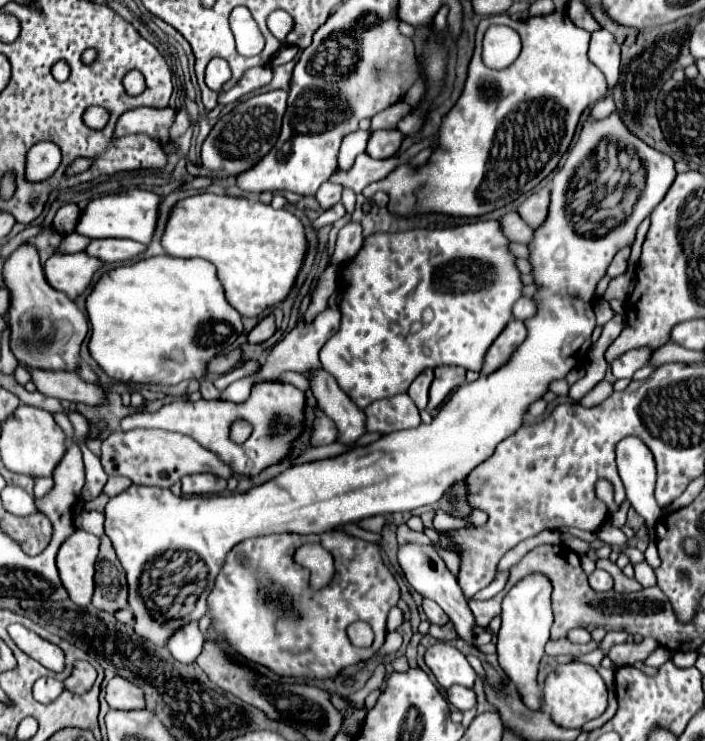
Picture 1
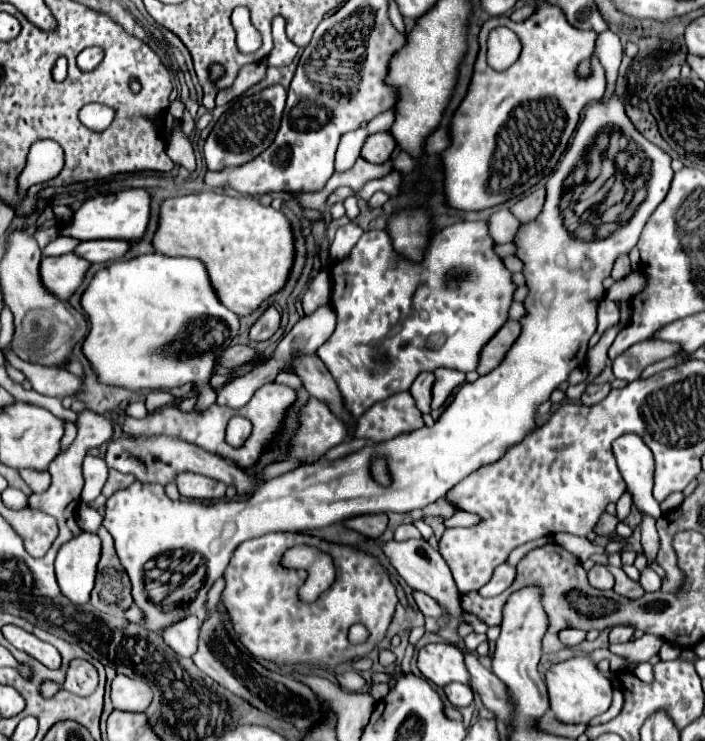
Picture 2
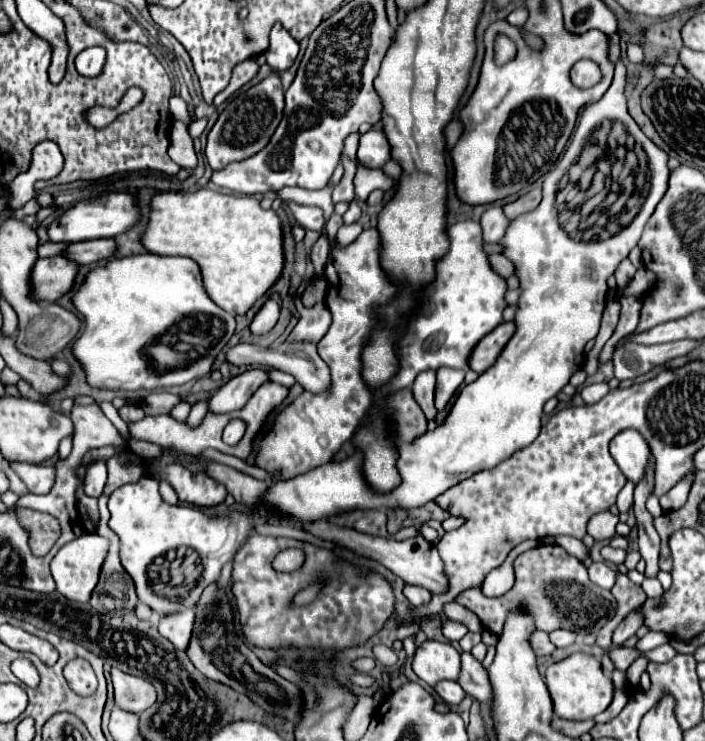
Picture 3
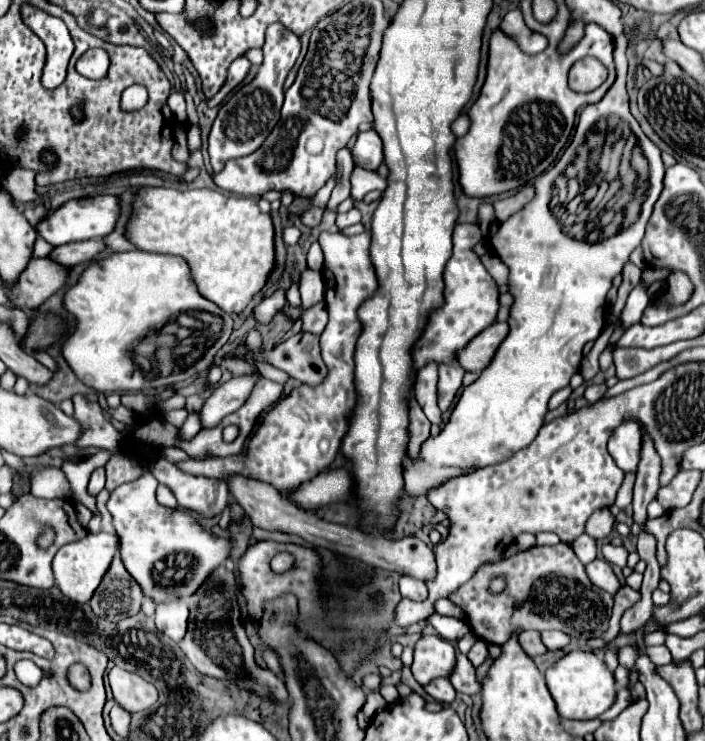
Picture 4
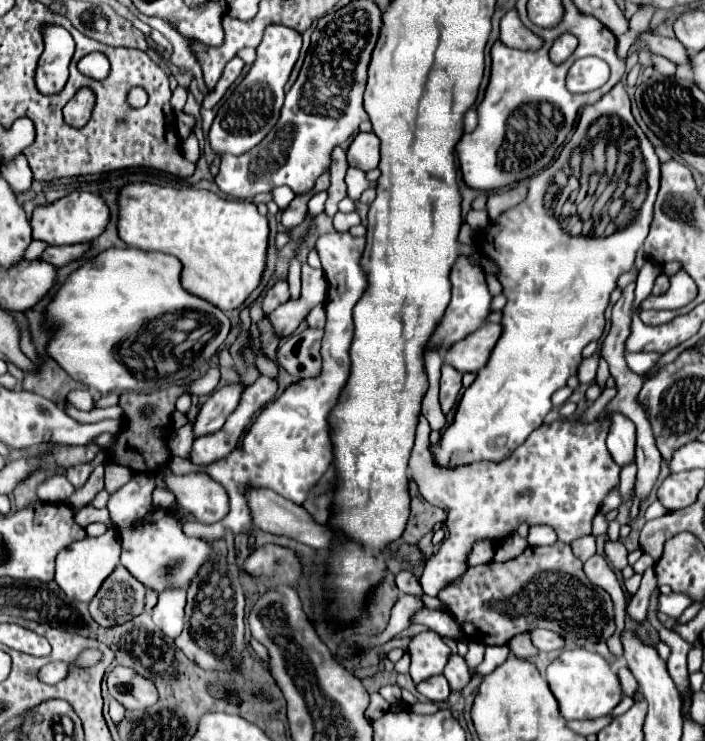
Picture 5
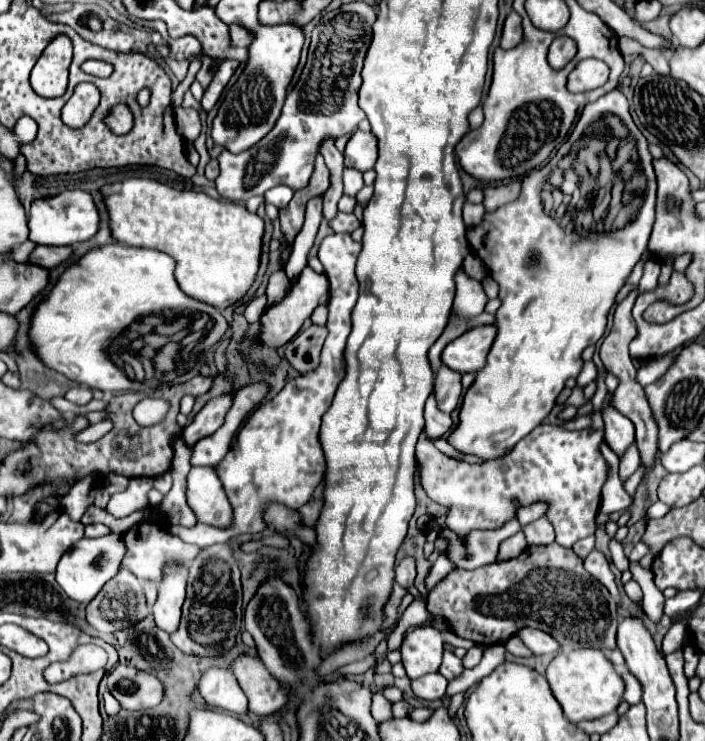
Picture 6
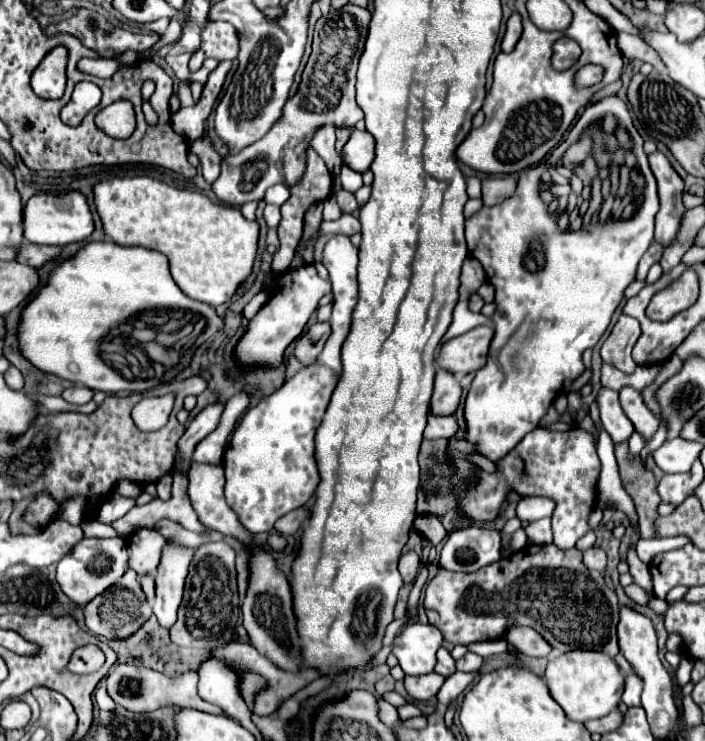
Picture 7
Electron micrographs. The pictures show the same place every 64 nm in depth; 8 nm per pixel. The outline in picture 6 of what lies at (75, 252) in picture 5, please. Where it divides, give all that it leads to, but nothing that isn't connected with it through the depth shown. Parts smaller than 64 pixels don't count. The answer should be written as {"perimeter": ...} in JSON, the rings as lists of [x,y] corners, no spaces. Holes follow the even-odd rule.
{"perimeter":[[[38,246],[30,260],[32,264],[38,264],[38,266],[44,266],[44,268],[56,268],[58,264],[62,264],[64,260],[68,260],[72,256],[72,248],[70,246],[60,246],[60,248],[52,248],[52,246]]]}

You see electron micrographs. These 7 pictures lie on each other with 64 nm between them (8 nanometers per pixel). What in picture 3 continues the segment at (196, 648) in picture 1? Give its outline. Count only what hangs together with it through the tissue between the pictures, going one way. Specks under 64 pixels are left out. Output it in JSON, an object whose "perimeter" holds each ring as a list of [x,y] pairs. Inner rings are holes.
{"perimeter":[[[182,610],[178,614],[170,614],[164,616],[158,624],[160,634],[170,640],[178,650],[188,650],[188,640],[192,636],[192,628],[194,628],[194,612],[192,610]]]}

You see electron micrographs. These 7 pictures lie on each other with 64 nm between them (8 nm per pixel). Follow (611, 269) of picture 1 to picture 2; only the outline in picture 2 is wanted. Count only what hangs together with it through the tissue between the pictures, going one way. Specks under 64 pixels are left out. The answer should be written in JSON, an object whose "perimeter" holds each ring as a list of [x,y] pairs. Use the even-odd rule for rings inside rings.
{"perimeter":[[[622,254],[616,258],[614,262],[614,268],[612,268],[612,278],[614,280],[622,280],[624,276],[630,274],[630,260],[628,260],[628,254]]]}

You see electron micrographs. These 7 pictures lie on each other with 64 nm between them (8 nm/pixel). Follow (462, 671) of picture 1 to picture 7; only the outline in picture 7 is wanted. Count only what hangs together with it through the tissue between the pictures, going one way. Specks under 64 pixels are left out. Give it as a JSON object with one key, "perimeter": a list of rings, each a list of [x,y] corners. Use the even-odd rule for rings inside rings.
{"perimeter":[[[414,622],[400,632],[394,646],[394,656],[408,676],[430,674],[436,666],[436,652],[442,642],[444,636],[440,636],[438,628]]]}

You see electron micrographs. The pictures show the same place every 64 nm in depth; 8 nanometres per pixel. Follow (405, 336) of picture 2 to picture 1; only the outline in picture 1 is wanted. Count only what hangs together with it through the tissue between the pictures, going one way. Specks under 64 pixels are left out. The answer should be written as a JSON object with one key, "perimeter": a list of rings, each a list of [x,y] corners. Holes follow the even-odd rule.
{"perimeter":[[[478,220],[462,226],[452,226],[452,228],[440,228],[440,230],[410,230],[410,232],[400,232],[400,234],[372,234],[364,240],[362,250],[356,254],[354,260],[350,260],[342,272],[340,272],[340,288],[344,292],[340,312],[342,312],[342,324],[338,334],[334,334],[328,344],[322,346],[319,358],[326,372],[330,372],[338,386],[360,406],[366,408],[374,400],[390,398],[396,394],[402,394],[408,390],[410,382],[424,370],[424,368],[436,368],[440,364],[452,364],[452,366],[462,366],[466,370],[476,370],[480,372],[484,364],[484,356],[496,336],[506,328],[506,324],[512,320],[512,306],[514,302],[522,296],[524,284],[520,278],[520,270],[516,266],[516,256],[510,250],[510,240],[506,238],[502,226],[498,220]]]}

